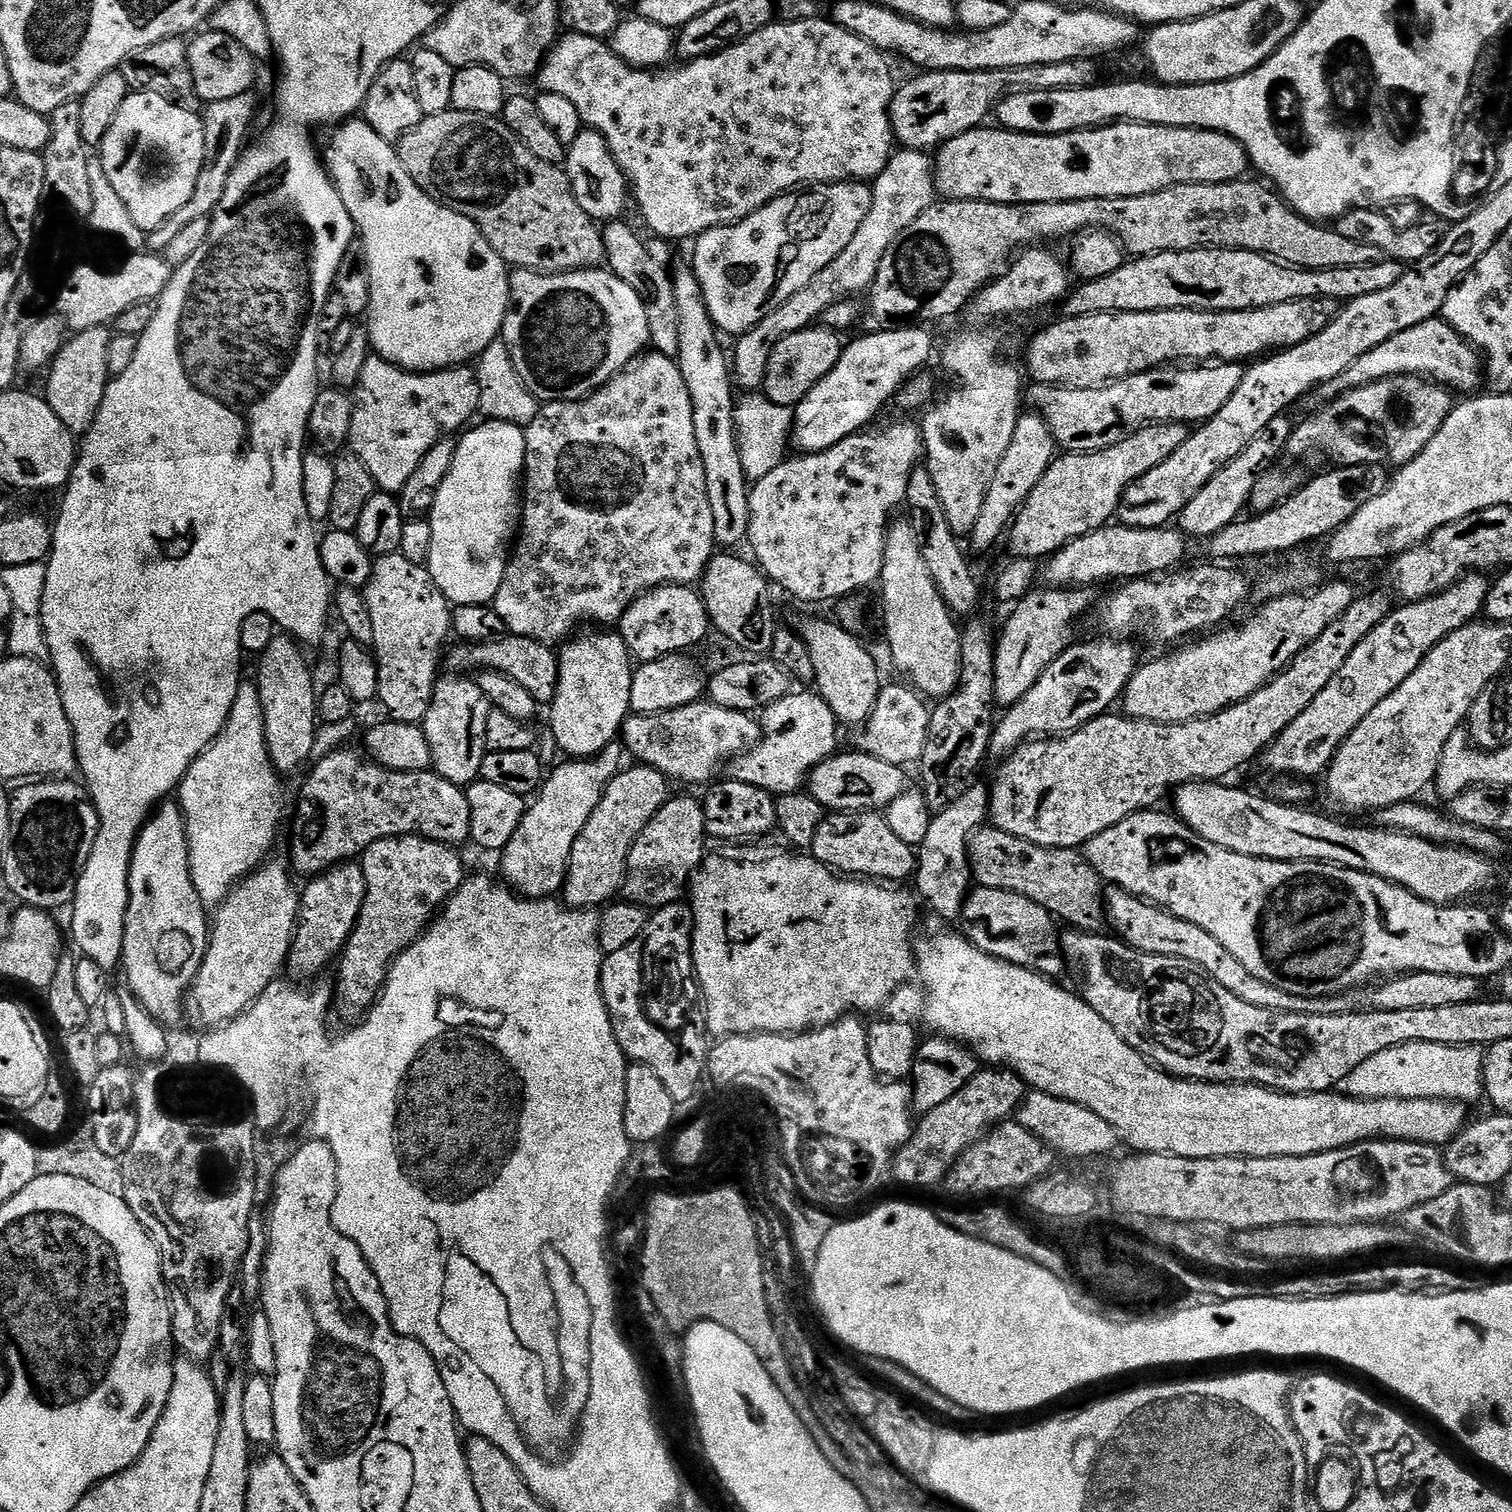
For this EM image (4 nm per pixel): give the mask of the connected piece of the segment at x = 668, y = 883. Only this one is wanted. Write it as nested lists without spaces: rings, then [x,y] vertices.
[[[673,795],[668,803],[658,810],[658,814],[642,830],[642,834],[634,842],[634,846],[628,855],[628,865],[624,871],[624,883],[622,885],[622,896],[629,904],[639,904],[645,910],[664,908],[667,904],[675,904],[685,895],[689,887],[692,874],[700,867],[705,859],[704,840],[704,805],[699,799],[692,796]]]

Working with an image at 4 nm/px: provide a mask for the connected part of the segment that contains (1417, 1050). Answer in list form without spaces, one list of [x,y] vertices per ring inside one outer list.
[[[1414,1041],[1409,1044],[1394,1046],[1391,1050],[1379,1050],[1373,1054],[1365,1055],[1362,1066],[1350,1070],[1348,1077],[1342,1081],[1343,1095],[1353,1096],[1359,1100],[1451,1100],[1459,1102],[1465,1106],[1471,1106],[1476,1099],[1484,1096],[1484,1052],[1474,1046],[1446,1046],[1438,1042]]]

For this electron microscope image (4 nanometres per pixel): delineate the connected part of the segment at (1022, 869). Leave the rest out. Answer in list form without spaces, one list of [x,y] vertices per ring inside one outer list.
[[[985,826],[968,840],[968,867],[971,879],[979,887],[1010,890],[1030,898],[1030,902],[1045,908],[1057,921],[1065,920],[1069,929],[1099,933],[1105,927],[1102,881],[1077,849],[1038,846],[1001,828]]]

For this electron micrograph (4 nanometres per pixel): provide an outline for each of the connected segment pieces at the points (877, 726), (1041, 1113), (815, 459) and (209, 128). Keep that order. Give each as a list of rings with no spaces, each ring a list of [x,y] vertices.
[[[885,683],[878,694],[874,710],[863,725],[859,751],[868,752],[874,758],[882,758],[882,762],[901,766],[919,765],[922,750],[926,750],[926,734],[930,726],[930,708],[924,703],[925,697],[911,687]]]
[[[1032,1090],[1021,1099],[1018,1105],[1018,1121],[1061,1157],[1077,1156],[1084,1160],[1087,1156],[1104,1156],[1118,1144],[1116,1131],[1102,1118],[1074,1102],[1054,1098],[1045,1092]]]
[[[919,423],[888,424],[885,428],[878,429],[877,432],[872,431],[861,430],[854,436],[842,438],[842,442],[830,446],[830,450],[793,455],[791,458],[785,459],[784,463],[778,466],[778,470],[770,470],[770,474],[766,474],[766,478],[755,481],[751,485],[748,493],[750,526],[748,527],[747,547],[752,547],[753,554],[751,553],[751,555],[769,581],[775,587],[777,584],[778,587],[785,588],[796,600],[805,600],[808,604],[824,604],[827,600],[839,602],[845,598],[855,597],[863,588],[868,588],[871,584],[873,586],[879,581],[882,574],[883,551],[886,550],[888,527],[893,523],[895,512],[902,508],[906,501],[908,476],[921,463],[920,456],[923,457],[925,451],[922,428]]]
[[[249,90],[242,94],[234,94],[234,98],[214,100],[205,107],[208,109],[202,112],[202,119],[206,134],[206,158],[202,162],[202,174],[198,174],[198,183],[194,186],[194,198],[190,198],[190,202],[186,202],[186,206],[182,206],[182,210],[170,214],[170,218],[166,218],[166,222],[162,222],[162,226],[147,233],[146,248],[149,253],[163,253],[164,247],[177,237],[182,226],[187,226],[190,222],[195,222],[197,218],[203,216],[211,217],[226,190],[226,182],[230,182],[230,174],[240,160],[240,154],[244,151],[246,141],[249,139],[249,137],[247,138],[248,131],[251,130],[252,119],[256,116],[254,93],[255,91]]]

